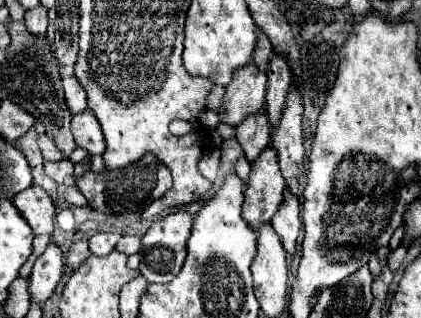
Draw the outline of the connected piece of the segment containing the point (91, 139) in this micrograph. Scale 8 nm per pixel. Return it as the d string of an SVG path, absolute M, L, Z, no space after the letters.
M90 110L80 112L72 118L72 134L80 148L88 150L88 154L102 154L106 144L102 140L102 130L98 120L94 120L94 114Z

